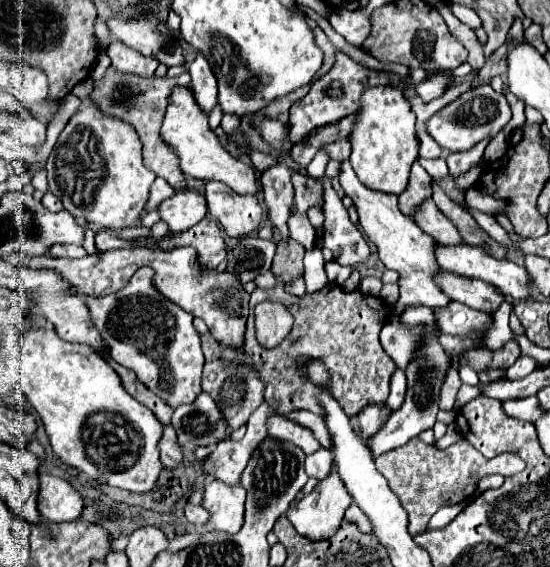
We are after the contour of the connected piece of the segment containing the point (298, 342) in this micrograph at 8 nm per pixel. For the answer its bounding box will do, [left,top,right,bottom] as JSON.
[194,283,396,417]

